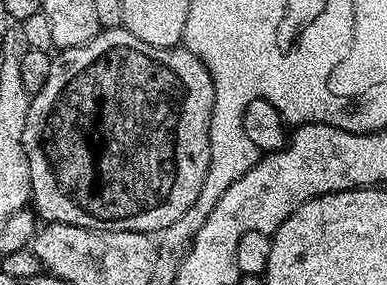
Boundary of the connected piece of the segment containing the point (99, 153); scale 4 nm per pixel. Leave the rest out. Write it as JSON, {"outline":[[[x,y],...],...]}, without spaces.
{"outline":[[[124,26],[120,28],[106,28],[98,31],[97,35],[86,44],[80,44],[74,48],[66,48],[58,51],[56,55],[51,66],[51,74],[47,74],[47,82],[43,82],[43,90],[32,93],[29,101],[29,109],[27,110],[27,118],[23,126],[23,146],[25,147],[25,157],[29,163],[29,190],[31,193],[32,207],[37,207],[38,214],[43,218],[42,221],[51,224],[70,224],[71,226],[79,226],[80,228],[89,228],[93,232],[144,232],[146,234],[160,234],[167,226],[171,226],[177,220],[180,220],[182,214],[191,206],[191,202],[195,202],[195,198],[199,198],[199,190],[203,190],[203,182],[207,178],[207,170],[209,169],[211,112],[215,106],[215,86],[209,73],[209,67],[195,54],[188,52],[183,46],[176,48],[147,46],[147,42],[141,41],[140,38],[135,38],[135,34],[128,32]]]}

